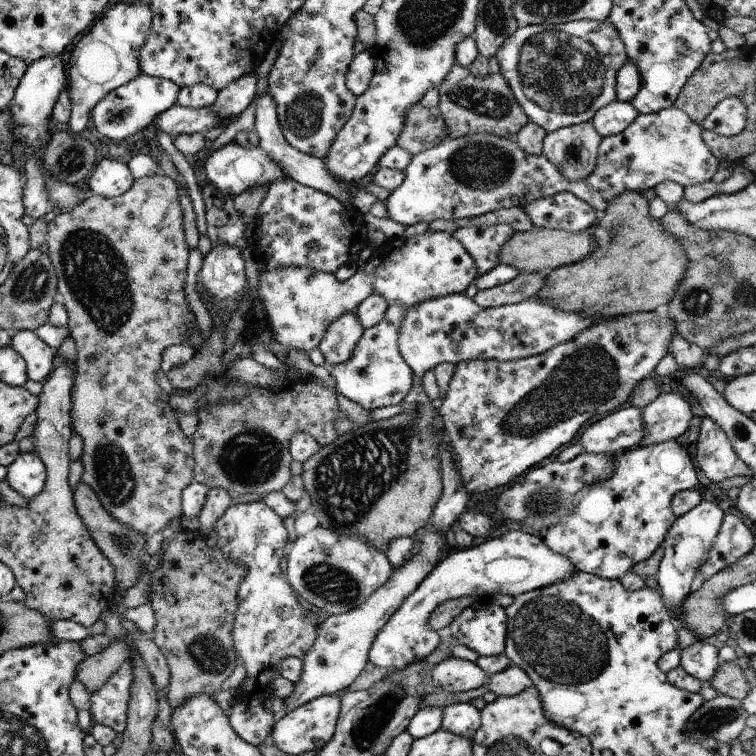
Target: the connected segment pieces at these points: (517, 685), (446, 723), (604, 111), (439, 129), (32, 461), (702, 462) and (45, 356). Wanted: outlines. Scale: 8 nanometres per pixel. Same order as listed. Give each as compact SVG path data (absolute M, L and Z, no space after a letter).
M512 663L502 672L492 674L487 680L487 685L496 696L514 696L530 688L533 682L523 668Z
M471 702L443 707L441 728L456 736L463 736L472 742L480 724L482 724L480 710Z
M615 100L603 106L592 118L596 132L602 137L624 132L640 114L631 102Z
M416 102L404 116L402 132L396 140L411 155L420 154L423 150L438 146L447 137L444 119L438 113L439 107L426 108Z
M35 451L20 453L14 462L7 466L6 479L11 488L24 498L38 496L44 490L46 478L47 467Z
M704 417L701 425L699 436L697 438L696 447L696 460L698 460L698 466L704 473L704 476L708 478L713 484L713 487L718 485L718 482L726 480L726 478L734 478L734 476L752 476L752 470L750 467L736 454L726 432L720 428L720 424L716 424L710 417Z
M24 329L13 333L11 346L27 362L27 375L30 380L45 382L58 363L56 350L48 346L33 330Z

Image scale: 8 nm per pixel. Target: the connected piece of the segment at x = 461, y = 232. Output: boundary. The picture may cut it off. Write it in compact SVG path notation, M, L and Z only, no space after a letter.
M502 223L488 227L464 226L455 230L453 235L474 258L479 274L482 275L500 263L498 254L514 232L511 226Z

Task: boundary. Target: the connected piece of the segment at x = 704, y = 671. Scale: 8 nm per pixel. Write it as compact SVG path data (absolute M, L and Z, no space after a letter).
M702 640L694 642L688 648L682 648L680 651L680 666L690 674L700 680L706 682L714 678L720 660L718 660L718 649L713 645L705 643Z

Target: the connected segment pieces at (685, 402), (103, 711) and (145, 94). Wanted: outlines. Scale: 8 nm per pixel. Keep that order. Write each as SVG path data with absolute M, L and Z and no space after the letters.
M680 392L659 395L640 412L646 424L646 434L634 448L654 446L670 440L683 441L694 416L690 400Z
M128 660L108 678L106 686L89 694L93 723L106 725L114 732L123 734L126 730L130 688L134 684L131 682L131 675L132 664Z
M142 72L134 81L127 82L107 94L95 106L91 114L92 124L102 136L114 142L126 140L140 130L151 128L160 113L164 113L177 103L180 89L177 84L168 79L151 77Z

